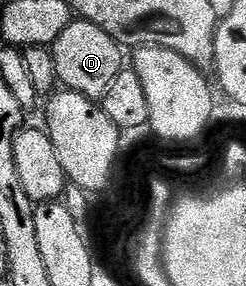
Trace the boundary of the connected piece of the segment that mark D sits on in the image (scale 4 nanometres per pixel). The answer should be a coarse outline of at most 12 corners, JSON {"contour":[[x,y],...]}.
{"contour":[[72,20],[49,49],[58,85],[101,100],[125,68],[105,28]]}

